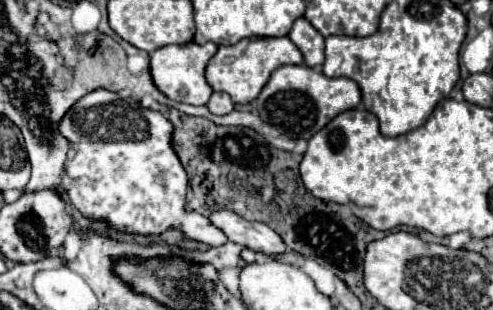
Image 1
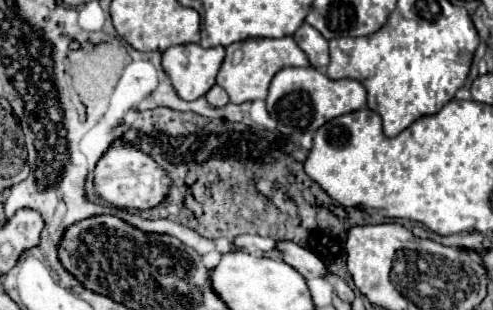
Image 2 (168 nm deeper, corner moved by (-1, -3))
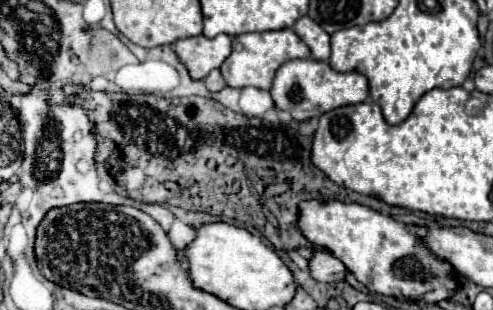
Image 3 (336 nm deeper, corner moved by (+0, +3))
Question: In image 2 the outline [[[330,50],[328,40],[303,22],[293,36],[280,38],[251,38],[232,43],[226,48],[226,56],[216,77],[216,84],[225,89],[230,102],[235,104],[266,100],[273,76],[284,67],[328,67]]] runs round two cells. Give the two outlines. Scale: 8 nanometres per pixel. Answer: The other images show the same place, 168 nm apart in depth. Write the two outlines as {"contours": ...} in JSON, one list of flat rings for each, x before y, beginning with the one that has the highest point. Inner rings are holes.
{"contours":[[[303,22,292,37,299,48,307,54,310,66,320,69,328,67,330,62,329,43,317,29,311,27,309,23]],[[292,36,280,38,251,38,232,43,216,77,216,84,225,89,230,102,235,104,266,100,273,76,284,67,308,67,309,58]]]}

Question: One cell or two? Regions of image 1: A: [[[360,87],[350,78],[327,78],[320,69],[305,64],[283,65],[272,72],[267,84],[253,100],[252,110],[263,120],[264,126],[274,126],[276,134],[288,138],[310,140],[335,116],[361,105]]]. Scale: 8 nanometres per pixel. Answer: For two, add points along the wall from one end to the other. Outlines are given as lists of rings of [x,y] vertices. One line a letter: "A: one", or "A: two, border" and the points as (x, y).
A: one

